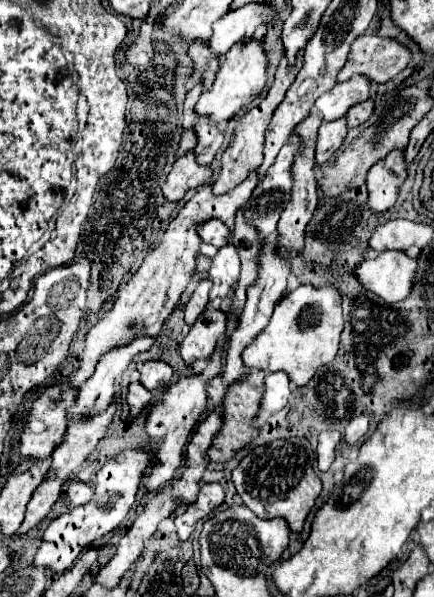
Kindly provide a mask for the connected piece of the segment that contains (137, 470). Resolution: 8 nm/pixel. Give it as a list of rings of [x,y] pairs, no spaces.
[[[143,448],[123,450],[119,456],[109,460],[95,476],[95,492],[91,502],[87,502],[85,506],[71,508],[49,522],[31,566],[43,566],[47,572],[53,572],[53,574],[69,570],[73,562],[77,560],[77,556],[85,552],[85,548],[89,548],[97,538],[115,530],[125,520],[127,512],[131,510],[135,502],[143,472],[151,464],[153,464],[153,456],[149,452],[143,452]]]

